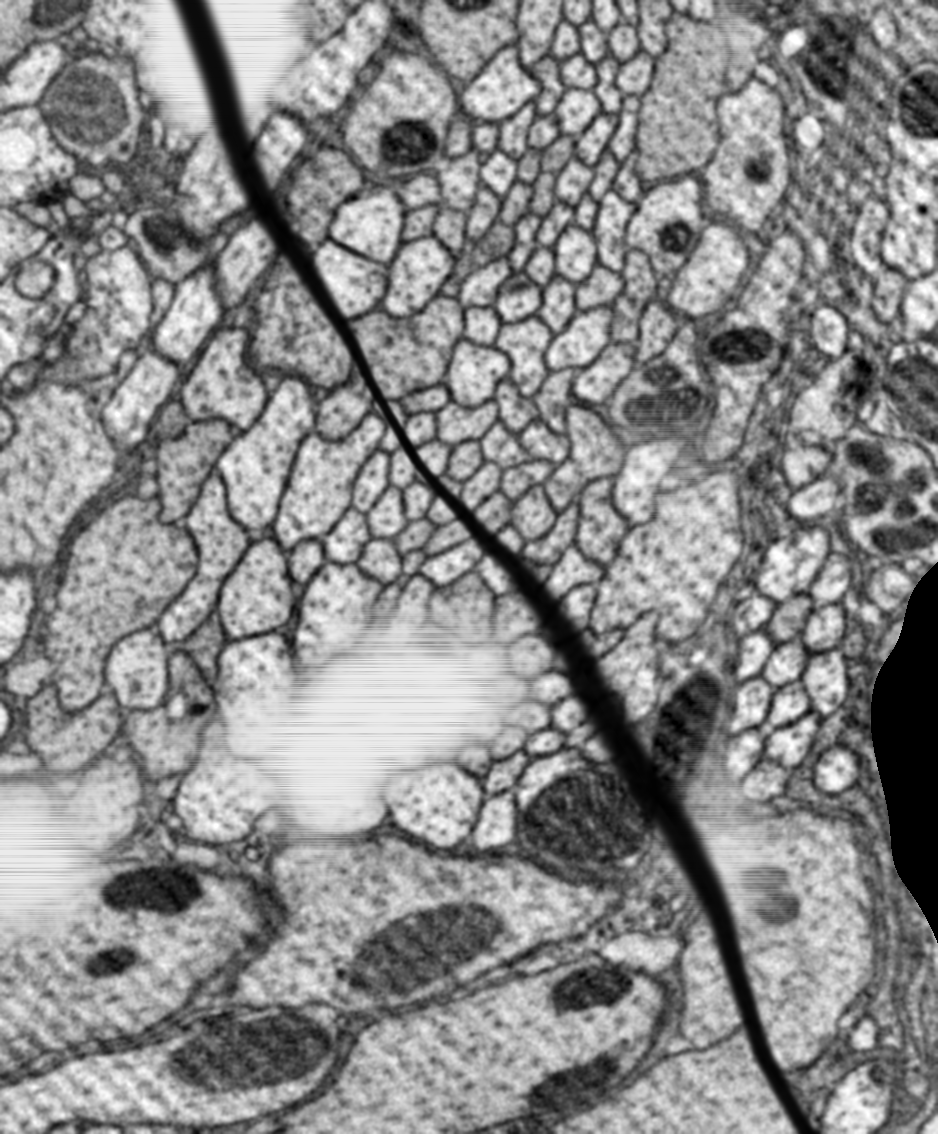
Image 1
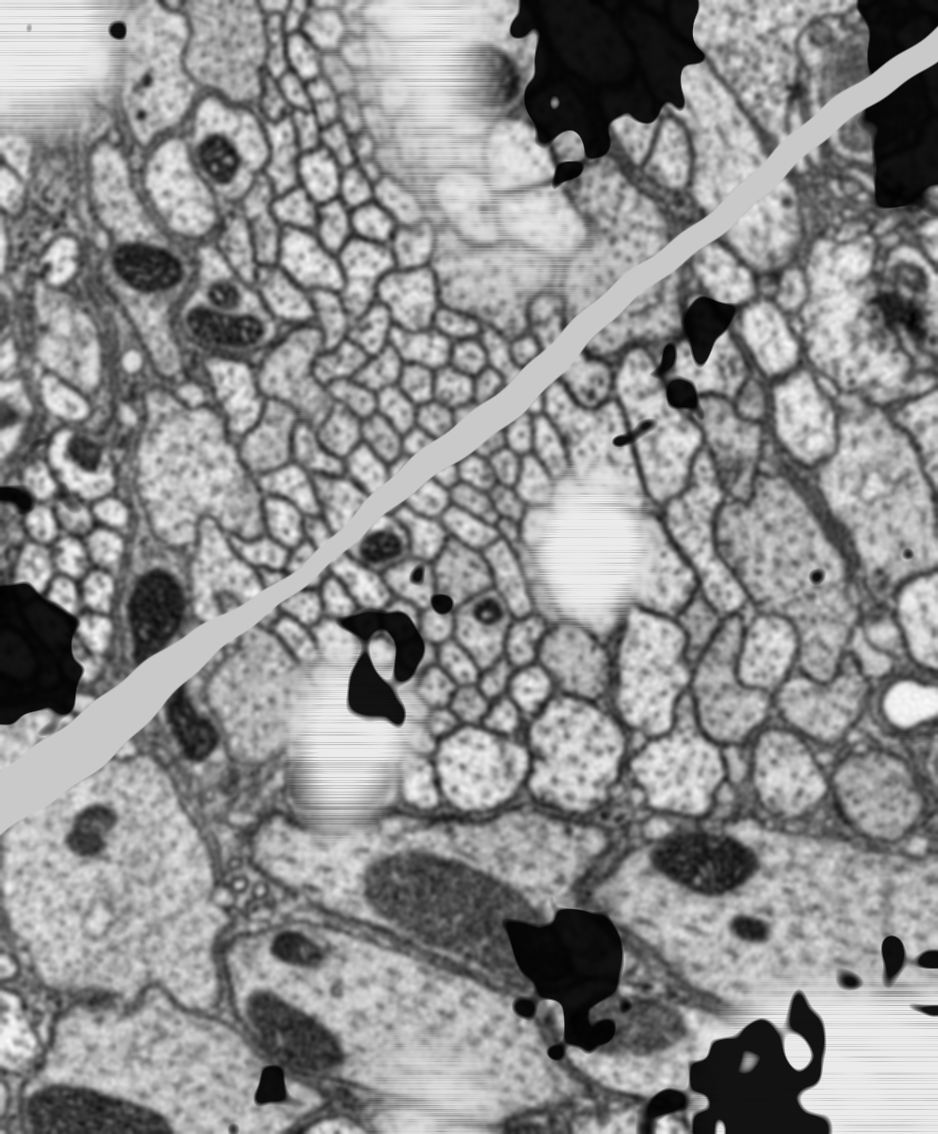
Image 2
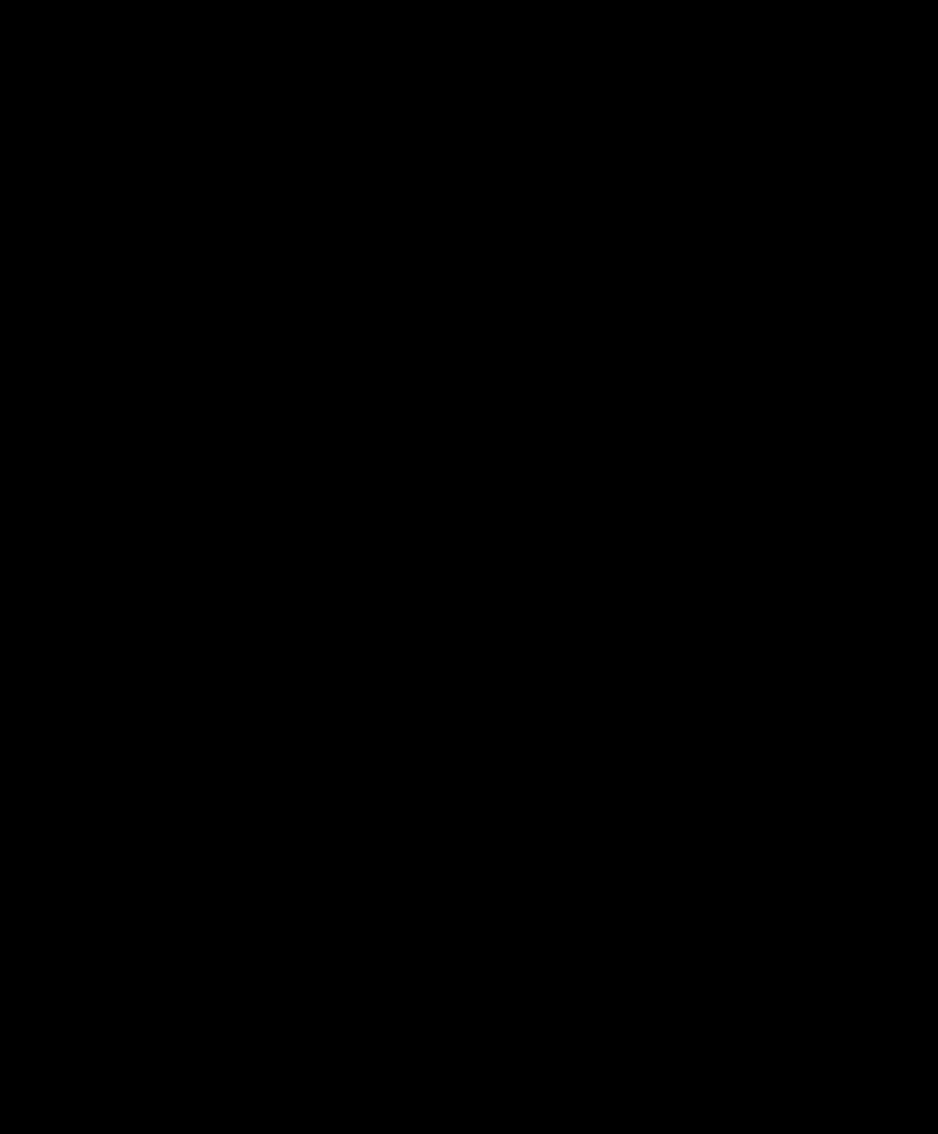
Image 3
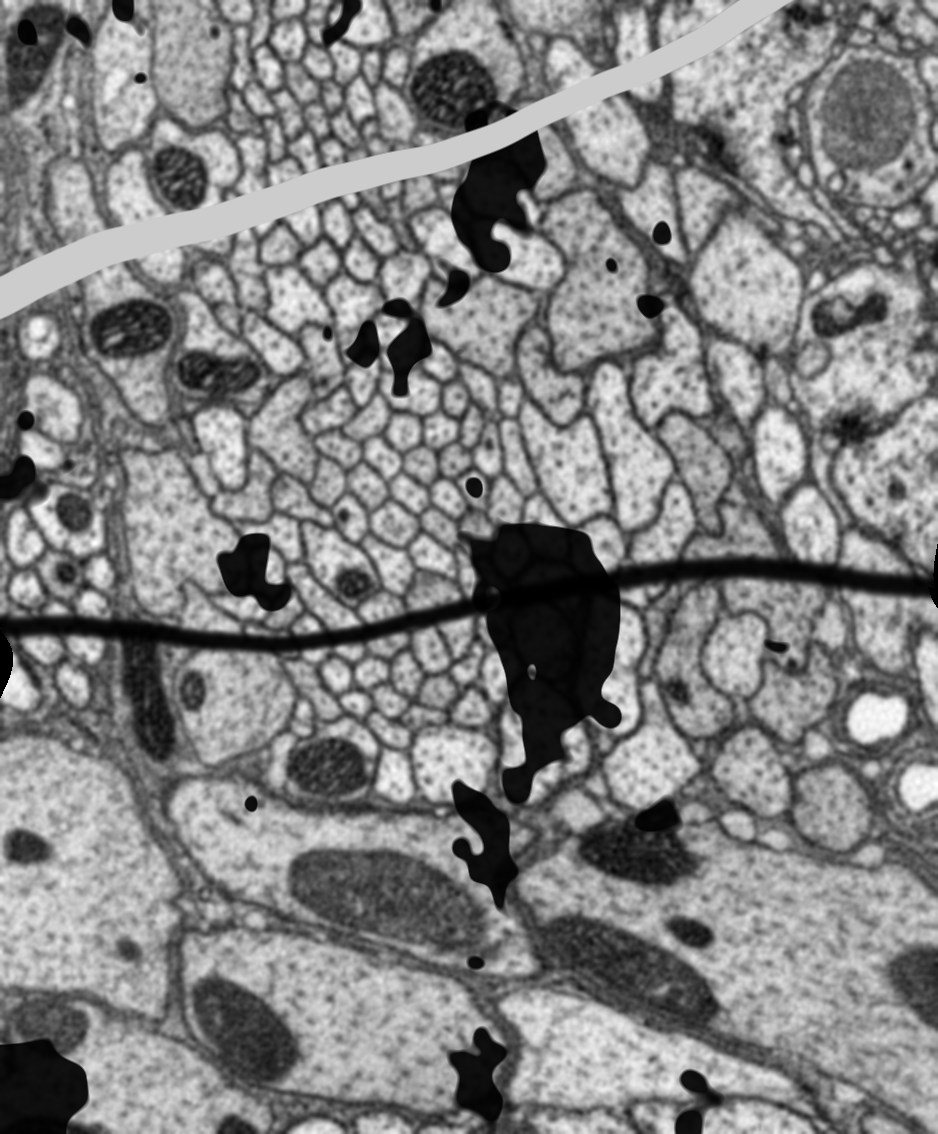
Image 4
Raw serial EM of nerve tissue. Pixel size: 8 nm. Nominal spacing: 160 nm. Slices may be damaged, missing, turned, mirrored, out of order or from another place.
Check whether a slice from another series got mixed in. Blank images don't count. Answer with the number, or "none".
none

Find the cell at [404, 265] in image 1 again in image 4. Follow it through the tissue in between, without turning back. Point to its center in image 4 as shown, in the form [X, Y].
[438, 234]

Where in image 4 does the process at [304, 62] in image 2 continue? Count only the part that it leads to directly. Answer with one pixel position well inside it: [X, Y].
[268, 68]

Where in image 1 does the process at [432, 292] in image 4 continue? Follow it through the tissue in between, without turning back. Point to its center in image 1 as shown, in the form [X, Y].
[393, 356]

